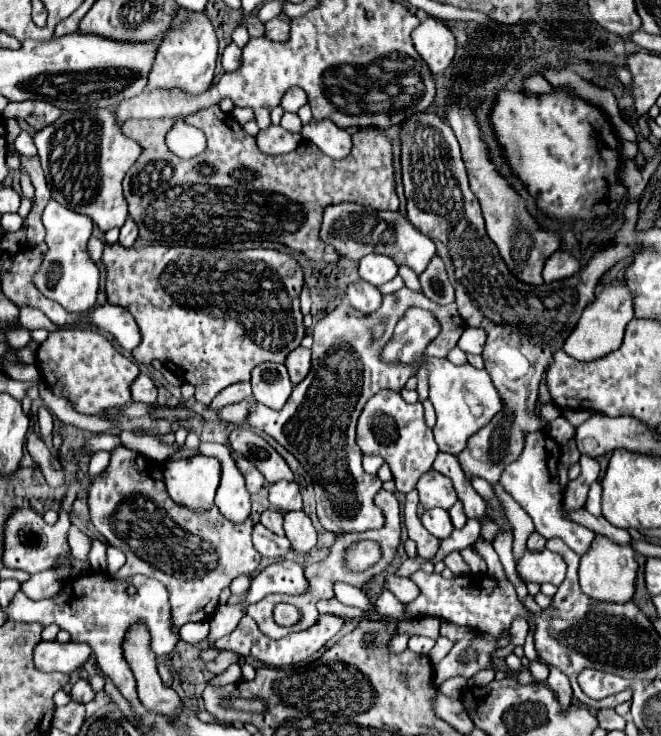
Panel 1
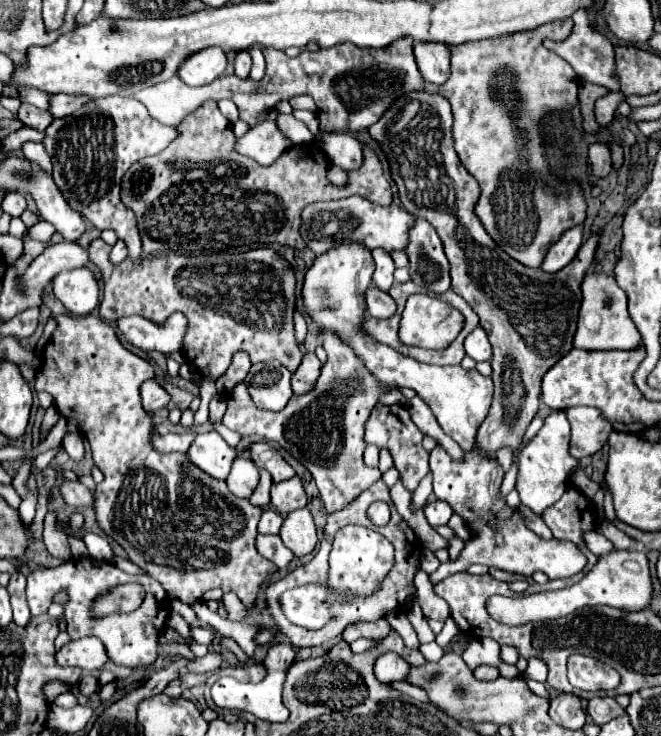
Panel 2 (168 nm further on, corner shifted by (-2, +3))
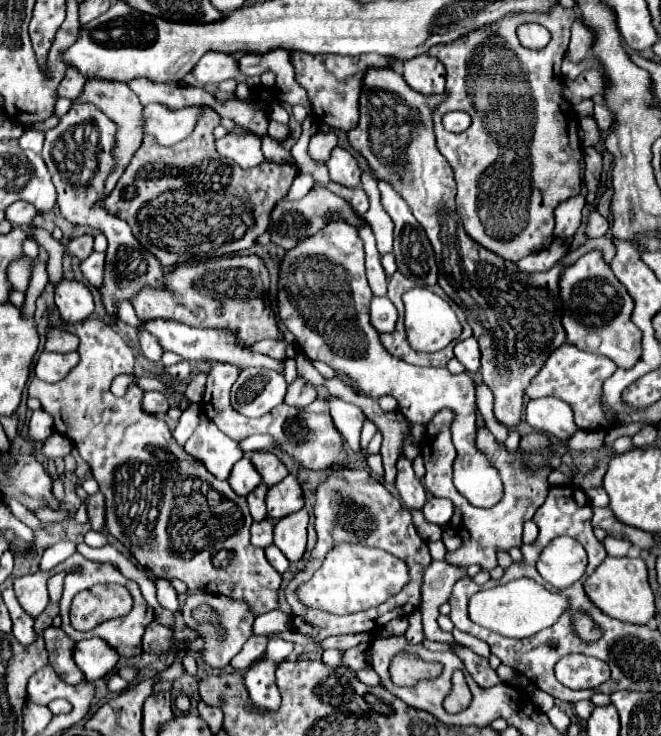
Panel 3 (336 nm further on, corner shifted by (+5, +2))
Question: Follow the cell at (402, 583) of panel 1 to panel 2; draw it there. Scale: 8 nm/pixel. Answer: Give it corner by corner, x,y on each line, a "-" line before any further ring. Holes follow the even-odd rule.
436,447
430,453
430,471
434,477
436,499
450,503
450,507
466,519
466,523
474,535
466,541
466,547
462,549
462,553
456,561
442,563
430,575
432,585
440,583
442,579
446,579
454,573
466,571
466,567
472,563
482,563
488,567
494,565
498,569
520,573
524,577
530,577
532,573
542,571
550,579
566,579
584,569
586,557
574,543
555,538
540,539
524,525
518,509
506,507
506,501
500,499
500,495
498,495
498,487
502,483
504,473
498,467
496,459
490,459
490,457
482,455
480,451
472,449
466,453
464,463
456,463
450,459
450,455
442,447

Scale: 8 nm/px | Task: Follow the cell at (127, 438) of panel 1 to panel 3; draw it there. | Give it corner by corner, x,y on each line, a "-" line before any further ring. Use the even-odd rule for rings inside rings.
241,458
229,476
229,484
233,486
233,490
241,496
247,496
249,492
253,492
257,488
257,484
261,484
261,474
255,470
255,466
251,464
249,458

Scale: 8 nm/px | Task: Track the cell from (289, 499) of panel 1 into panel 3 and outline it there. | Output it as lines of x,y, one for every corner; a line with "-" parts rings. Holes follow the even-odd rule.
291,474
285,480
281,480
279,484
271,486
267,492
267,512
269,512
269,518
273,518
273,520
285,518
285,516
301,510
303,504
305,504
303,490
301,490
297,478

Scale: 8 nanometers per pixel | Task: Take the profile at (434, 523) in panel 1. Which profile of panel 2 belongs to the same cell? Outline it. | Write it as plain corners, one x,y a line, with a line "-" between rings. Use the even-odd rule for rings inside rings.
432,501
432,503
424,505
424,515
432,527
446,525
452,517
452,507
444,501

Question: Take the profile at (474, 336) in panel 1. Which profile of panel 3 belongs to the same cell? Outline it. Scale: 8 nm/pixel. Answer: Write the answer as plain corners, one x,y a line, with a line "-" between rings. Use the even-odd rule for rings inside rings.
471,336
467,340
461,340
455,344
455,358
469,370
469,372
477,372
479,370
479,344
477,340

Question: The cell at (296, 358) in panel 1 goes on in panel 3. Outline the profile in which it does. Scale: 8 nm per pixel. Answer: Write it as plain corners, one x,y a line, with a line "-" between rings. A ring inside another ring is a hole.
297,378
293,384
289,384
287,396
285,396
285,404
303,410
303,408
309,406
315,398
317,398
315,386
309,384
309,382
305,382
303,378

